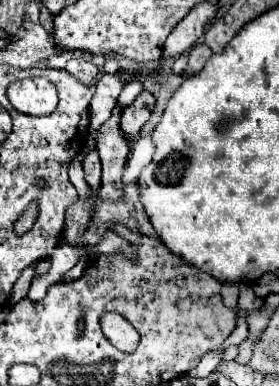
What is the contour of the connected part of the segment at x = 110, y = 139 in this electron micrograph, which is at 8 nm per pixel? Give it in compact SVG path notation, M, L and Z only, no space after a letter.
M114 107L110 119L100 125L100 131L94 131L96 151L102 159L102 183L96 189L100 201L120 201L124 197L122 171L130 153L128 141L120 135L120 109Z

